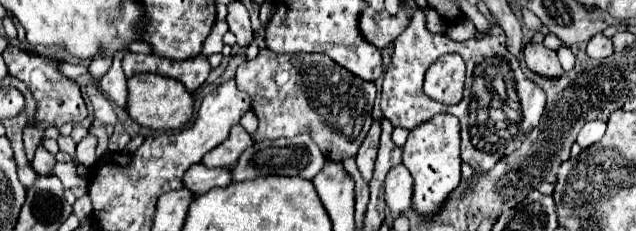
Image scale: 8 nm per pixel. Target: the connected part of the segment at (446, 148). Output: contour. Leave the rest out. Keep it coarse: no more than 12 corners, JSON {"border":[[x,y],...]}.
{"border":[[436,115],[414,127],[402,163],[412,205],[436,213],[460,183],[460,123]]}

